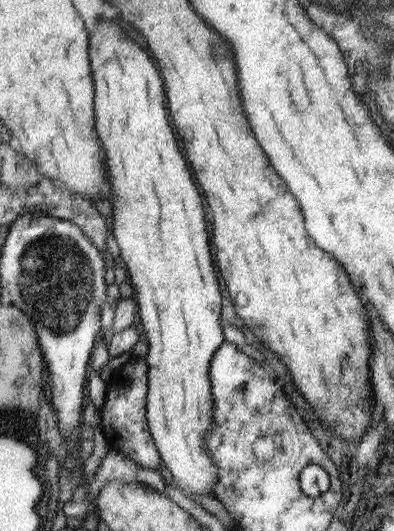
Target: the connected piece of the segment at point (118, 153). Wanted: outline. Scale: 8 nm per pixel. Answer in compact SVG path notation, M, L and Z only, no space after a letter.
M98 18L96 20L96 28L92 32L92 46L90 50L90 59L93 67L93 86L96 88L94 94L94 111L96 111L96 130L99 144L102 148L102 156L105 159L105 170L107 171L107 185L109 186L109 202L112 205L112 238L116 242L117 249L122 251L121 263L125 265L127 274L130 275L128 280L133 287L133 295L135 296L136 305L138 305L138 316L142 321L142 327L148 341L148 354L145 358L147 363L147 404L145 415L148 417L148 428L152 433L154 443L157 444L157 451L161 456L161 464L170 470L172 479L176 483L178 489L182 489L182 493L186 497L190 497L196 502L198 497L214 497L214 487L218 484L218 468L214 466L214 460L209 457L209 453L203 447L203 441L209 432L209 427L212 425L213 419L213 390L212 380L209 378L209 367L212 365L212 359L216 355L218 349L224 343L224 335L222 335L222 327L220 327L220 307L222 307L222 295L220 295L220 283L218 277L214 275L214 267L212 267L212 257L210 257L210 243L208 243L208 231L206 231L206 213L204 213L204 205L202 205L203 195L199 187L196 187L192 173L188 169L188 163L184 159L184 155L178 149L178 139L170 127L171 111L166 109L165 87L162 87L163 77L160 77L161 71L158 71L152 63L152 59L146 55L146 51L142 51L136 42L132 40L122 40L124 35L122 27L108 21L108 19Z

